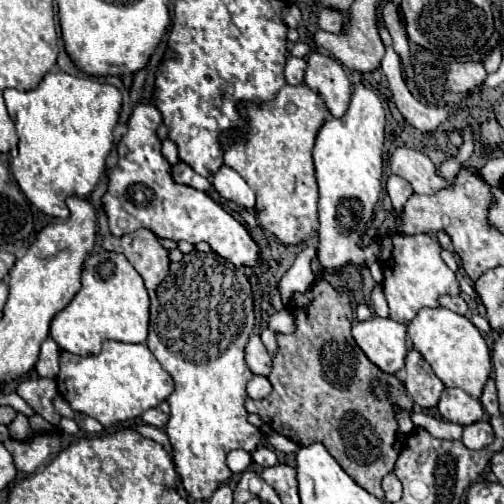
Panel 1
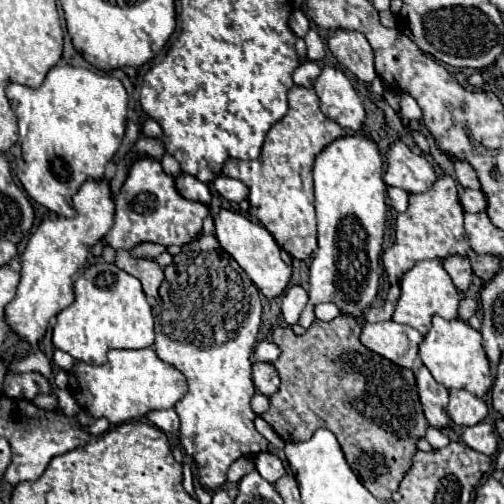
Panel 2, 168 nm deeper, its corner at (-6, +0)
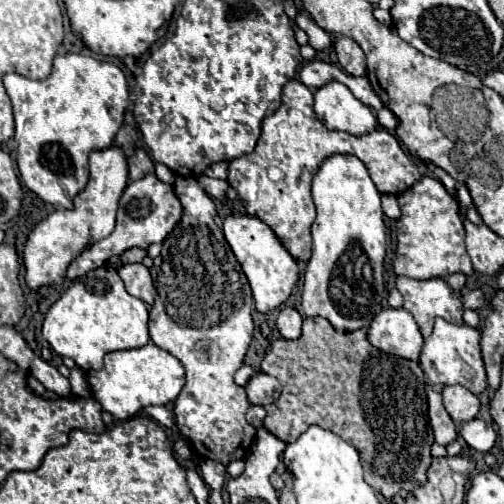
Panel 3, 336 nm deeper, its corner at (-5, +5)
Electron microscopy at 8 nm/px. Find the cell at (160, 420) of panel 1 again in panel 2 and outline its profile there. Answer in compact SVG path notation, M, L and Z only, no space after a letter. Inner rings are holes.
M164 409L164 411L150 411L148 415L148 421L152 425L156 425L158 429L162 429L164 433L176 433L178 427L180 427L180 421L178 421L178 415L174 409Z

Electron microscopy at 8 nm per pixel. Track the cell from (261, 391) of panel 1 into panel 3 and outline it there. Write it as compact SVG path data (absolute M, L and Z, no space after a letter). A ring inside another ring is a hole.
M251 406L247 410L247 422L255 428L263 426L263 418L265 418L265 408L263 406Z

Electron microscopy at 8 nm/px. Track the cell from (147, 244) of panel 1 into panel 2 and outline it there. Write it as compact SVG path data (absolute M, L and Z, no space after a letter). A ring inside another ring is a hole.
M122 249L122 251L116 251L116 261L114 263L120 269L124 269L126 273L140 279L142 287L144 287L144 293L148 297L158 297L158 287L164 279L164 269L156 263L156 259L132 257L130 251Z

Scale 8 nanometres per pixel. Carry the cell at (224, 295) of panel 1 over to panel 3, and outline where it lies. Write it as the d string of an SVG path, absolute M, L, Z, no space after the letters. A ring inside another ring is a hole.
M177 176L173 190L183 206L183 216L177 228L171 230L169 236L163 240L163 250L161 250L163 278L161 282L157 282L159 300L165 308L167 318L149 320L149 336L159 348L171 352L185 368L185 386L173 404L177 428L187 438L187 442L195 448L197 454L213 460L221 460L227 466L233 460L245 458L257 432L245 420L245 412L251 406L247 400L247 394L233 380L235 372L243 366L243 356L253 338L253 318L251 318L253 294L245 274L243 272L239 274L239 264L223 236L223 230L215 222L217 212L215 212L213 200L199 188L195 178Z

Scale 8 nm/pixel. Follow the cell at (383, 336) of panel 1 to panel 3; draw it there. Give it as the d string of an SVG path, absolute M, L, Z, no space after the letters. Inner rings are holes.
M383 308L373 318L367 334L369 334L369 342L375 348L407 360L419 360L423 336L409 310Z

